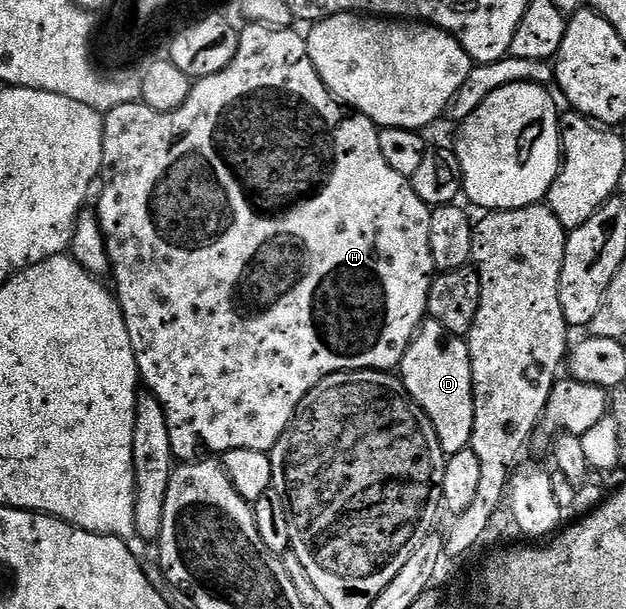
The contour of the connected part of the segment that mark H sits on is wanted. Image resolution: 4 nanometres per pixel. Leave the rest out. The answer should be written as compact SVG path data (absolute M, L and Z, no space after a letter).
M247 24L247 25L246 25L246 26L245 26L245 28L246 28L246 30L245 30L245 29L244 29L244 28L243 28L243 29L242 29L242 30L241 30L241 32L239 32L239 35L238 35L238 41L239 41L239 47L238 47L238 50L237 50L237 51L236 51L236 55L235 55L235 58L234 58L234 59L232 59L232 61L231 61L231 62L230 62L230 63L228 63L228 65L227 65L227 66L226 66L226 67L224 67L224 69L223 69L223 70L220 70L220 71L218 71L218 72L217 72L217 73L215 73L215 74L212 74L212 75L208 75L208 76L207 76L207 77L200 77L200 78L197 78L197 80L195 80L195 81L194 81L194 82L193 82L193 84L191 84L191 87L190 87L190 94L189 94L189 95L188 95L188 97L187 97L187 98L186 98L186 99L184 99L184 103L183 103L183 104L182 104L182 105L181 105L181 107L179 107L179 108L178 108L178 109L177 109L177 110L176 110L176 111L168 111L168 112L167 112L167 113L161 113L161 112L160 112L160 111L152 111L152 107L148 107L148 106L147 106L147 105L144 105L144 104L141 104L141 103L131 103L131 104L128 104L128 105L121 105L121 106L120 106L120 107L116 107L116 108L115 108L115 109L112 109L112 110L109 110L109 112L107 112L107 113L106 113L106 114L105 114L105 117L104 117L104 159L103 159L103 160L102 160L102 171L101 171L101 174L100 174L100 185L101 185L101 181L102 181L102 190L100 190L100 191L99 191L99 193L98 193L98 206L96 206L96 212L97 212L97 214L98 214L98 222L99 222L99 223L100 223L100 227L101 227L101 228L102 228L102 234L103 234L103 235L104 235L104 239L105 239L105 240L106 240L106 250L107 250L107 251L108 251L108 259L109 259L109 260L110 260L110 273L111 273L111 274L112 274L112 278L113 278L113 277L114 277L114 285L113 285L113 284L112 284L112 289L113 289L113 292L114 292L114 293L115 293L115 294L116 294L116 296L117 296L117 298L118 298L118 306L119 306L119 307L120 307L120 308L122 308L122 314L123 314L123 315L124 315L124 323L125 323L125 324L126 324L126 326L127 326L127 327L128 327L128 339L132 339L132 351L133 351L133 352L134 352L134 354L135 354L135 355L136 355L136 363L137 363L137 364L138 364L138 375L139 375L139 378L140 378L140 381L141 381L141 384L142 384L142 385L143 385L143 386L145 386L145 388L146 388L146 389L147 389L147 390L149 390L149 392L151 392L151 393L153 393L153 394L154 394L154 398L155 398L155 399L156 399L156 400L157 400L157 401L158 401L158 402L159 402L159 403L160 403L160 407L162 407L162 408L163 408L163 409L164 409L164 419L168 419L168 439L172 439L172 451L173 451L173 452L174 452L174 456L175 456L175 458L177 458L177 460L178 460L178 461L179 461L179 462L182 462L182 463L189 463L189 462L191 462L191 461L193 461L193 460L195 460L195 459L198 459L198 458L201 458L201 457L202 457L202 456L203 456L203 454L205 454L205 453L202 453L202 452L204 452L204 451L205 451L205 449L207 449L207 451L208 451L208 452L210 452L210 453L207 453L207 454L210 454L210 455L224 455L224 454L225 454L225 453L227 453L227 452L228 452L228 451L236 451L236 450L237 450L237 449L243 449L243 450L244 450L244 451L260 451L260 452L261 452L261 453L269 453L269 452L270 452L270 450L271 450L271 449L273 449L273 448L274 448L274 445L275 445L275 444L276 444L276 443L277 443L277 441L278 441L278 440L279 440L279 439L280 439L280 435L284 435L284 431L285 431L285 430L286 430L286 428L288 428L288 426L290 426L290 420L291 420L291 419L293 419L293 417L294 417L294 414L295 414L295 413L297 413L297 412L298 412L298 408L299 408L299 407L300 407L300 403L301 403L301 402L302 402L302 401L303 401L303 400L304 400L304 399L305 399L305 398L306 398L306 397L307 397L307 396L308 396L308 394L310 394L310 393L311 393L311 391L313 391L313 390L314 390L314 389L315 389L315 388L316 388L316 386L318 386L318 385L321 385L321 383L322 383L322 380L323 380L323 379L325 379L325 378L326 378L326 377L330 377L330 376L331 376L331 375L332 375L332 374L334 374L334 373L349 373L349 372L351 372L351 371L394 371L394 370L397 370L397 369L398 369L398 368L399 368L399 366L401 366L401 364L402 364L402 356L403 356L403 355L405 355L405 354L406 354L406 349L407 349L407 348L408 348L408 347L409 347L409 345L410 345L410 341L411 341L411 339L413 339L413 338L414 338L414 334L415 334L415 333L417 333L417 332L418 332L418 330L419 330L419 329L421 329L421 328L422 328L422 323L423 323L423 321L425 321L425 320L427 320L427 317L428 317L428 314L427 314L427 312L426 312L426 308L427 308L427 307L428 307L428 287L429 287L429 286L430 286L430 283L431 283L431 280L432 280L432 278L433 278L433 277L434 277L434 276L435 276L435 273L436 273L436 270L435 270L435 267L434 267L434 264L433 264L433 263L432 263L432 247L431 247L431 246L430 246L430 244L429 244L429 243L428 243L428 227L429 227L429 226L430 226L430 214L431 214L431 212L432 212L432 209L431 209L431 206L429 206L429 205L425 205L425 204L424 204L424 202L423 202L423 201L422 201L422 200L421 200L421 199L420 199L420 195L416 195L416 191L415 191L415 190L414 190L414 186L413 186L413 184L412 184L412 181L411 181L411 178L409 178L409 177L405 177L405 176L404 176L404 175L400 175L400 171L392 171L392 167L388 167L388 162L386 162L386 161L385 161L385 160L384 160L384 155L383 155L383 153L381 153L381 151L380 151L380 135L379 135L379 134L378 134L378 131L379 131L379 126L377 126L377 125L375 125L375 123L374 123L374 121L373 121L373 120L372 120L372 119L368 119L368 118L367 118L367 117L366 117L366 116L364 116L364 115L363 115L363 113L357 113L357 112L356 112L356 110L354 110L354 109L351 109L351 108L350 108L350 106L349 106L349 105L344 105L344 104L342 104L342 102L341 102L341 101L339 101L339 100L338 100L338 98L337 98L337 97L335 97L335 96L334 96L334 94L333 94L333 93L331 93L331 91L330 91L330 89L329 89L329 87L327 87L327 85L326 85L326 84L325 84L325 83L323 83L323 81L322 81L322 80L321 80L321 79L320 79L320 75L319 75L319 74L318 74L318 72L317 72L317 71L316 71L316 67L315 67L315 66L314 66L314 64L313 64L313 63L312 63L312 59L311 59L311 58L310 58L310 56L309 56L309 55L308 55L308 51L307 51L307 50L306 50L306 39L305 39L305 36L303 36L303 34L302 34L302 33L301 33L301 32L300 32L300 33L299 33L299 34L298 34L298 33L297 33L297 31L296 31L296 30L297 30L297 28L294 28L294 27L291 27L291 28L289 28L289 29L273 29L273 28L272 28L272 27L268 27L268 26L267 26L267 25L251 25L251 24Z

